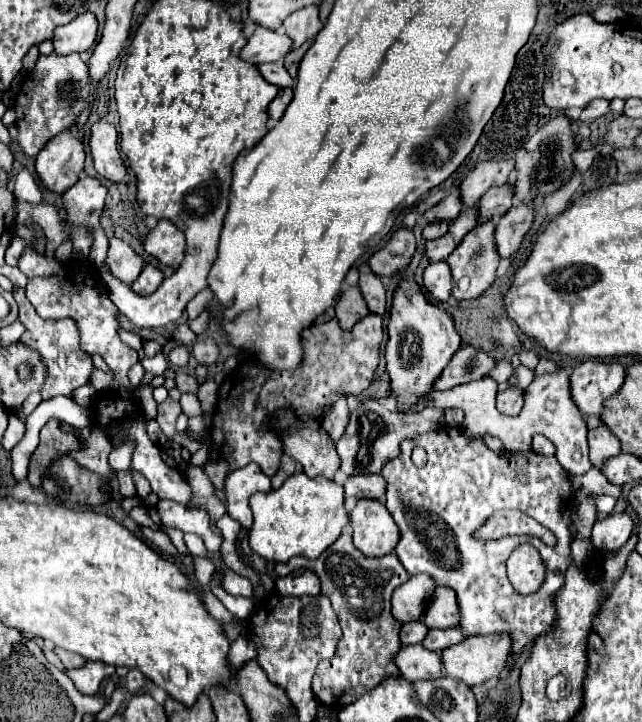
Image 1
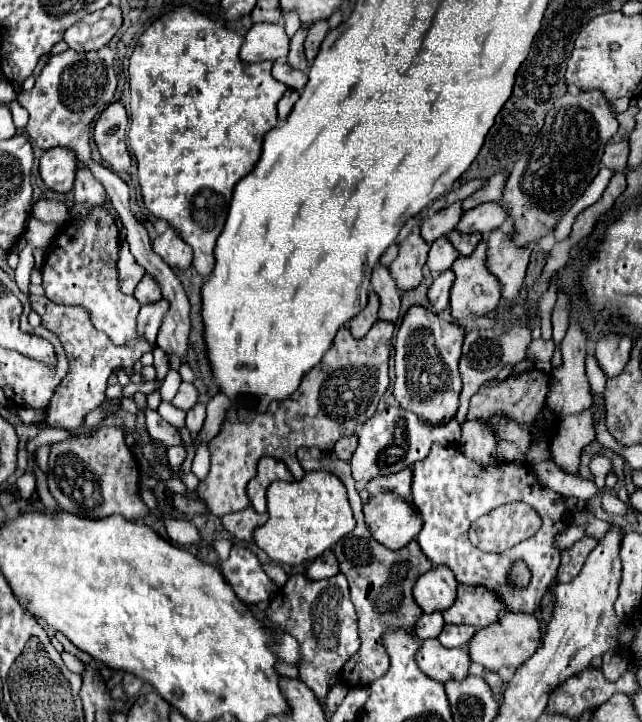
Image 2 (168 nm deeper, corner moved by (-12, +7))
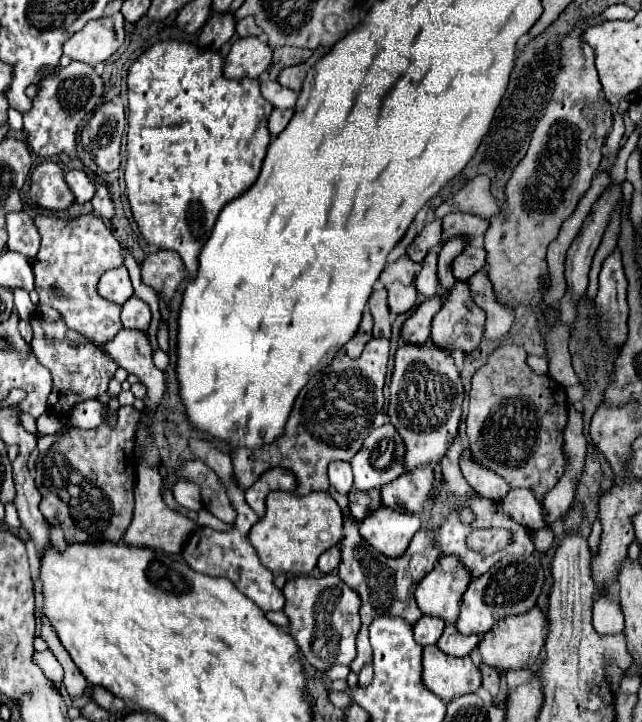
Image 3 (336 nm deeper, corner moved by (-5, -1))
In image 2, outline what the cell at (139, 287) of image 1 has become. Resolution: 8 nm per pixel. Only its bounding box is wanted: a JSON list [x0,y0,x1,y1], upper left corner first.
[134,274,162,306]

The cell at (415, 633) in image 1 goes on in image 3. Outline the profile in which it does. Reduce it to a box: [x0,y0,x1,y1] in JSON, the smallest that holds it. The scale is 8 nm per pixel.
[413,616,443,646]

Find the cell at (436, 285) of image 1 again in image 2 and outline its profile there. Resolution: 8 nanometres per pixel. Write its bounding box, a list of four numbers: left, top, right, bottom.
[428,270,454,314]

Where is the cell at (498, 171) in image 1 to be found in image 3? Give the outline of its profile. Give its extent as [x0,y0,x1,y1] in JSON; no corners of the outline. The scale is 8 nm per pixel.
[443,214,489,242]

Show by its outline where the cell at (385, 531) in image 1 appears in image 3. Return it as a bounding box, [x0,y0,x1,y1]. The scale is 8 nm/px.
[359,506,421,558]

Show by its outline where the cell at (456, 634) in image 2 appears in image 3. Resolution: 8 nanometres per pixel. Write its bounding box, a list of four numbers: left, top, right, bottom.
[437,626,479,656]

